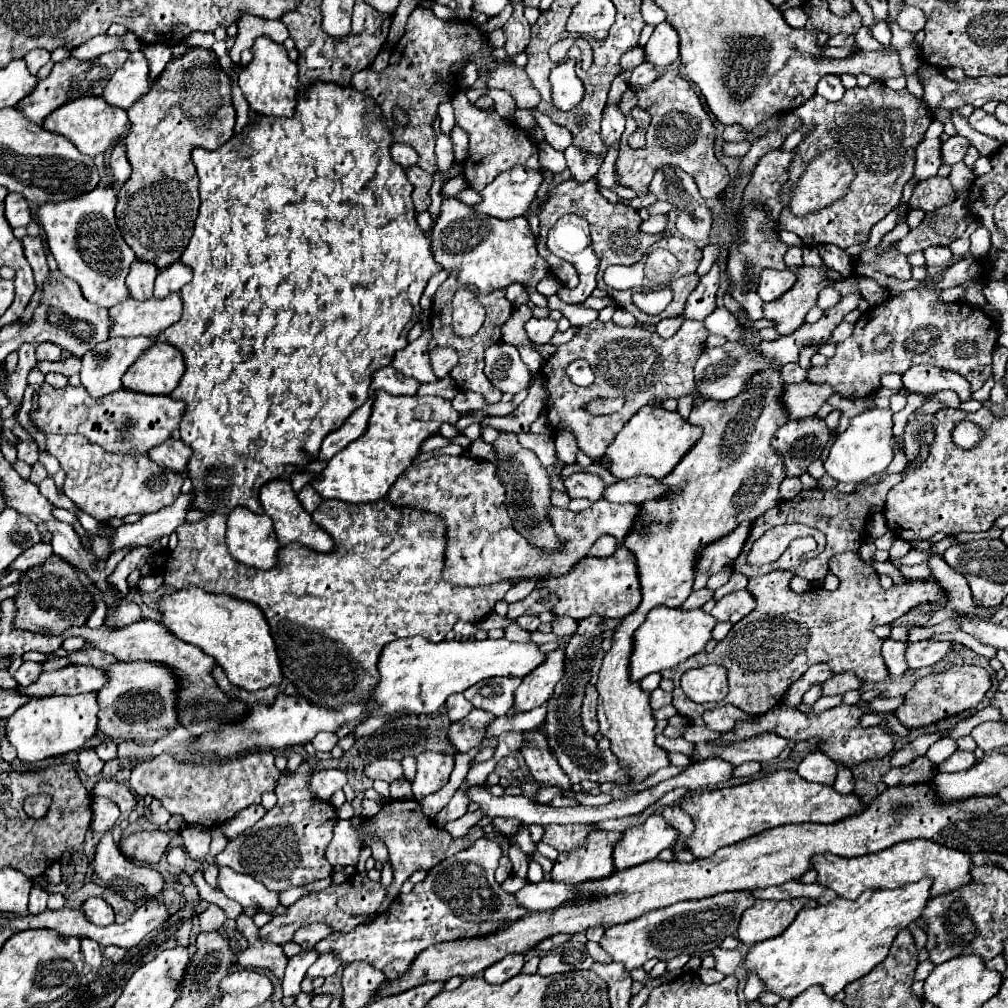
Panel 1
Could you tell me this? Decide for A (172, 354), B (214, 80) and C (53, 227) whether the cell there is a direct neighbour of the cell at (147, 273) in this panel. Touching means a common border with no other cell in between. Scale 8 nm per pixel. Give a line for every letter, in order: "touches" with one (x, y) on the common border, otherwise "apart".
A: apart
B: touches (149, 262)
C: touches (126, 277)

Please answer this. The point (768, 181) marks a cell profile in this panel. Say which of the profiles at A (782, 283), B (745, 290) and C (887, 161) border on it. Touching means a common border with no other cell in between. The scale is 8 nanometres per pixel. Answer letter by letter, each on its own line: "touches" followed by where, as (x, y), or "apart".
A: apart
B: touches (762, 203)
C: touches (790, 164)

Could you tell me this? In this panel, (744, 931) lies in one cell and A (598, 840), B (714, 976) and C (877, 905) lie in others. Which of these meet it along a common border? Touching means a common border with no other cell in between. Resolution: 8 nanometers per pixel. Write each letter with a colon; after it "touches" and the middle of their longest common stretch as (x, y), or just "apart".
A: apart
B: apart
C: touches (784, 930)

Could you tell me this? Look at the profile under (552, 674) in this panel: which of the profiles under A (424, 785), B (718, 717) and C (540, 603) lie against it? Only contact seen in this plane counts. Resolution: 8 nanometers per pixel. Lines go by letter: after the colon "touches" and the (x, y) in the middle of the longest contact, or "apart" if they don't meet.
A: apart
B: apart
C: apart

